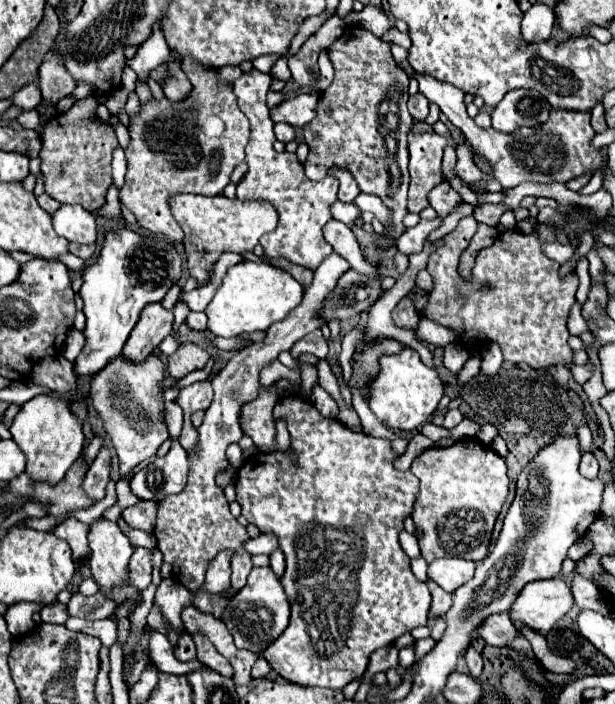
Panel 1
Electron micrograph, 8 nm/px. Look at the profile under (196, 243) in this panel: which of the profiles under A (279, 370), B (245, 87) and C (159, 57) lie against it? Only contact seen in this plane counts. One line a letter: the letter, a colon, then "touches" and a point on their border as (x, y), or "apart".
A: apart
B: touches (273, 210)
C: apart

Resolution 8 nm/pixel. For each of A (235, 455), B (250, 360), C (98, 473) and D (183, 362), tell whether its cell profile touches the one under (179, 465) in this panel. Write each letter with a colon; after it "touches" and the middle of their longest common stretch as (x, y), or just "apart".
A: apart
B: touches (184, 484)
C: apart
D: apart

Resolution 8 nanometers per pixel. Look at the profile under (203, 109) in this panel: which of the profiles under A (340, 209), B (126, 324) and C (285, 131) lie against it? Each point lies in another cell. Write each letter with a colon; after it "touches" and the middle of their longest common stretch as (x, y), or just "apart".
A: apart
B: touches (162, 237)
C: apart

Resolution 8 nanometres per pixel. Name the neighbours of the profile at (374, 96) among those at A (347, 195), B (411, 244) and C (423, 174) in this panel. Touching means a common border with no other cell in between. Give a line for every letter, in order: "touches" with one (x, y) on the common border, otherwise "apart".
A: touches (349, 172)
B: touches (400, 236)
C: touches (409, 171)

